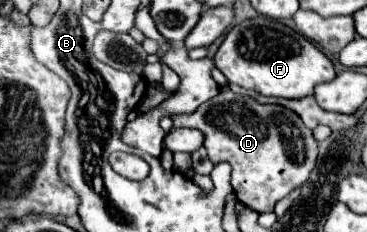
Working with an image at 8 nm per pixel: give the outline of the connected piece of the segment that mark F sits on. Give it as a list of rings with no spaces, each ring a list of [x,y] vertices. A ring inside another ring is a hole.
[[[264,16],[236,24],[218,48],[214,64],[230,84],[238,84],[246,90],[256,90],[262,96],[282,98],[308,96],[314,92],[314,86],[336,76],[332,62],[312,42],[282,22]]]

